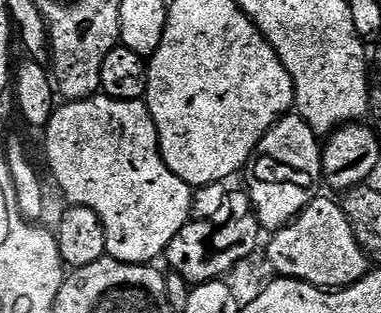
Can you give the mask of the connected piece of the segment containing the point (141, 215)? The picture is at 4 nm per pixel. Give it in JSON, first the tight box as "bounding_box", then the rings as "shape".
{"bounding_box":[43,93,193,264],"shape":[[[97,93],[90,99],[78,99],[75,101],[65,102],[57,106],[53,111],[48,126],[43,128],[44,135],[44,155],[48,158],[48,167],[52,170],[52,175],[56,178],[55,186],[60,194],[69,204],[77,207],[89,207],[98,213],[98,217],[104,226],[106,233],[106,252],[111,258],[122,261],[123,263],[146,263],[151,264],[163,256],[164,250],[174,241],[176,234],[181,231],[186,224],[192,219],[192,192],[193,188],[188,186],[182,177],[178,177],[166,165],[166,161],[160,156],[160,138],[156,132],[156,126],[152,120],[152,114],[148,112],[147,102],[135,99],[134,101],[118,101],[110,99],[103,93]]]}

